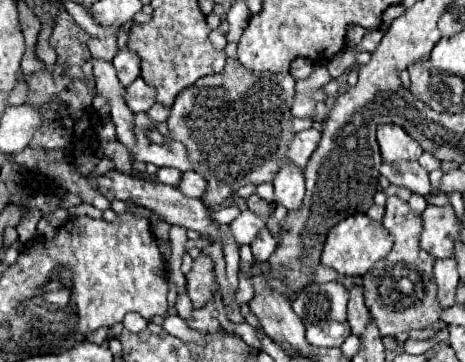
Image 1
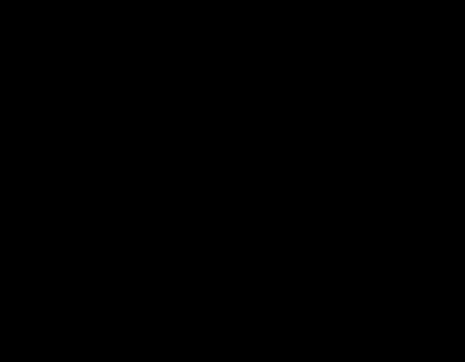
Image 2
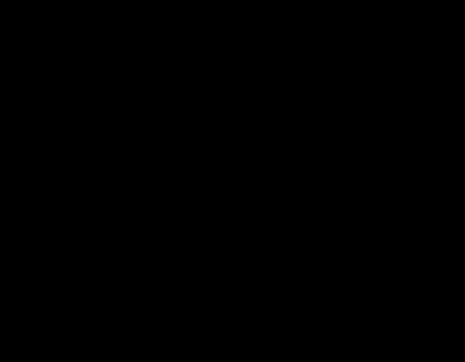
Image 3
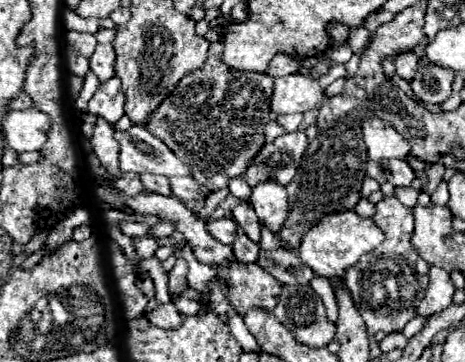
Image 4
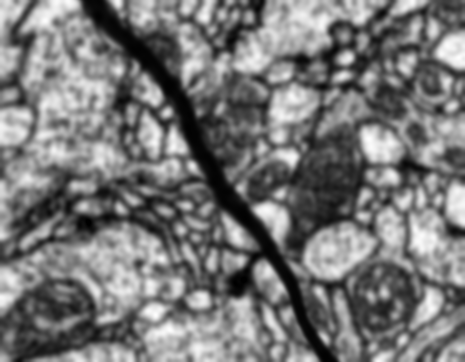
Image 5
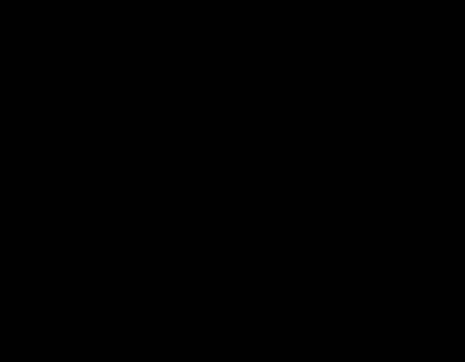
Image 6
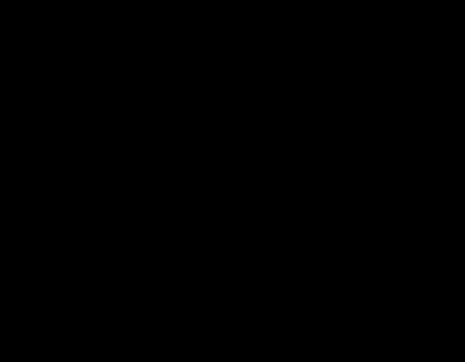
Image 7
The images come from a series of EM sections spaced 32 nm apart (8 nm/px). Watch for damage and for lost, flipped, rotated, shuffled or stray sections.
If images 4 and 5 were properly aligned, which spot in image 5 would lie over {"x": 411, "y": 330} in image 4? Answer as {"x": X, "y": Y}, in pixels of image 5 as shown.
{"x": 401, "y": 344}

